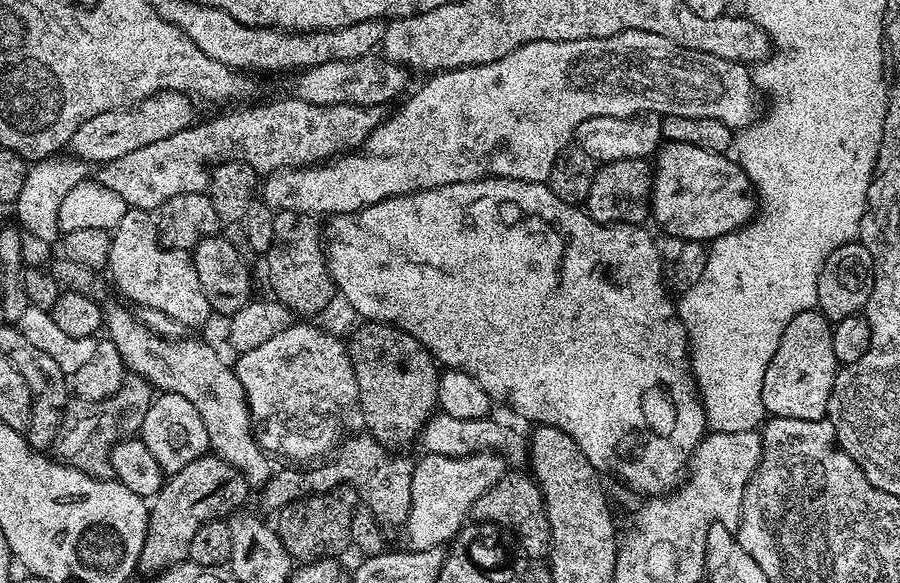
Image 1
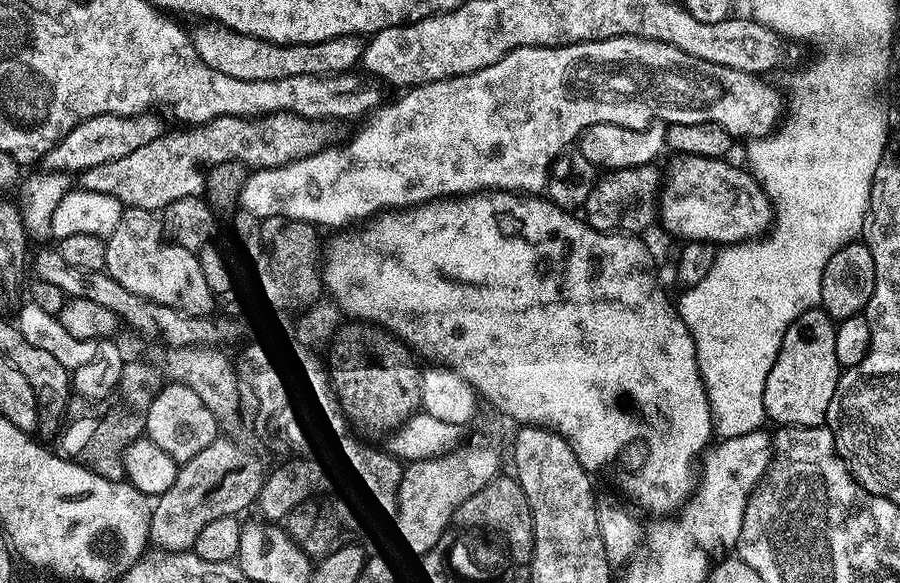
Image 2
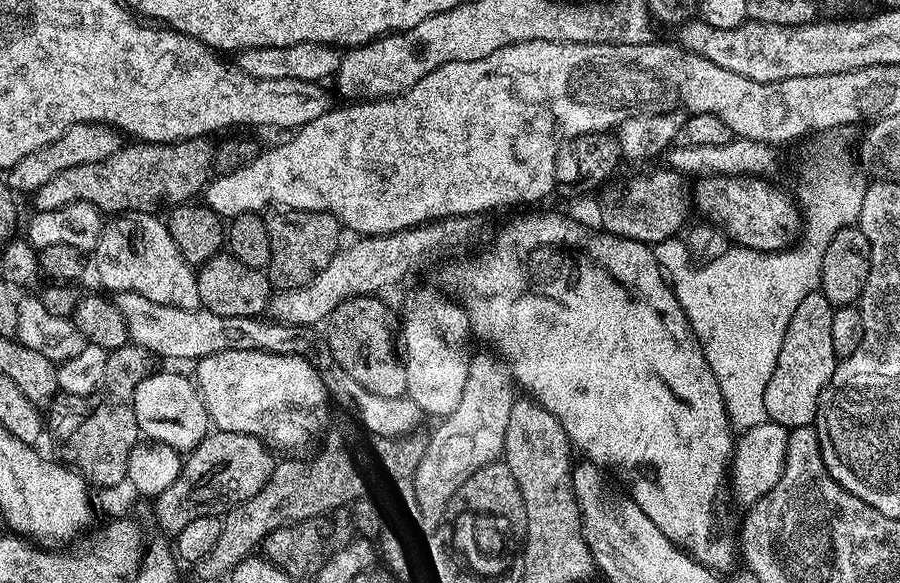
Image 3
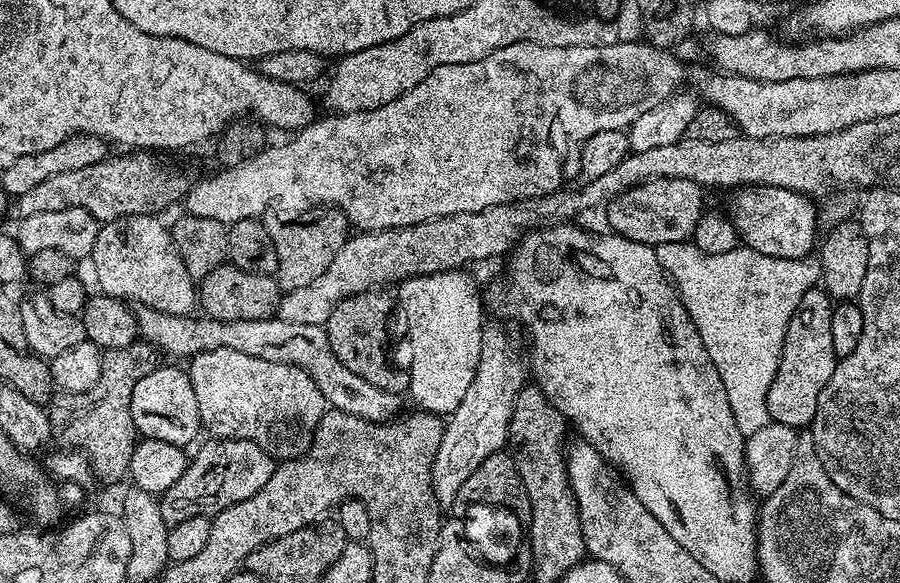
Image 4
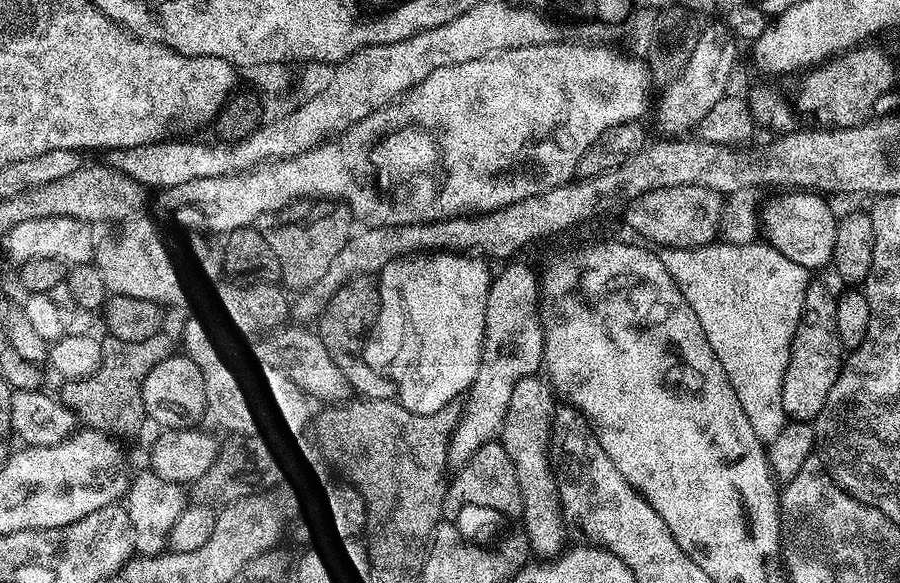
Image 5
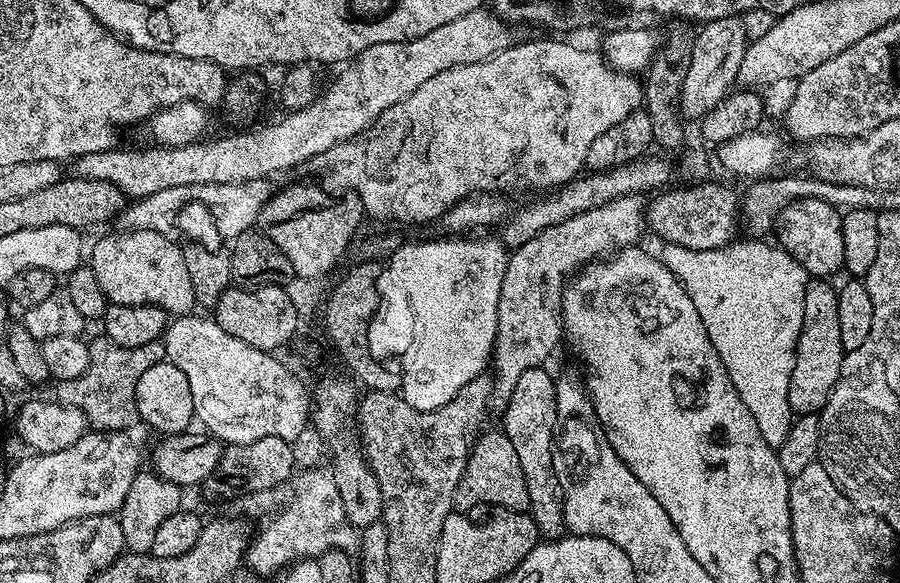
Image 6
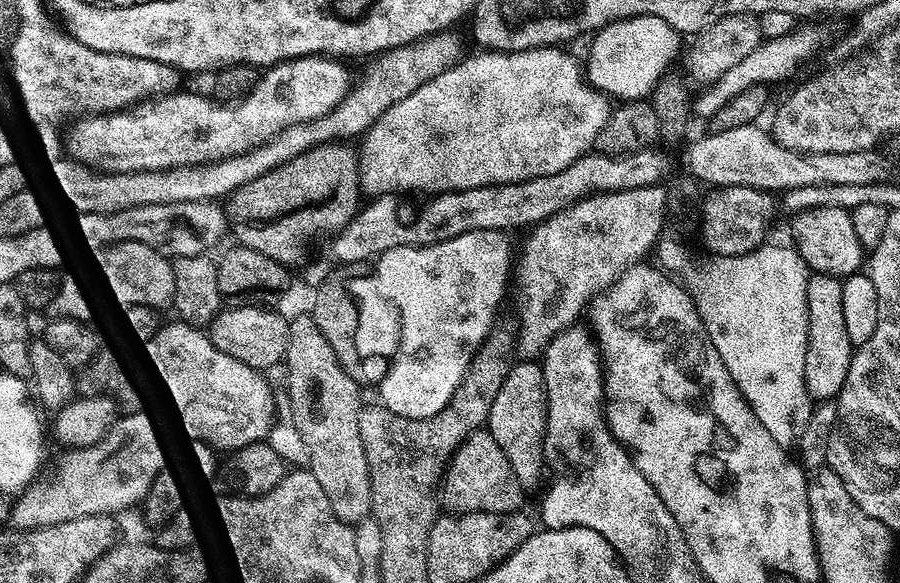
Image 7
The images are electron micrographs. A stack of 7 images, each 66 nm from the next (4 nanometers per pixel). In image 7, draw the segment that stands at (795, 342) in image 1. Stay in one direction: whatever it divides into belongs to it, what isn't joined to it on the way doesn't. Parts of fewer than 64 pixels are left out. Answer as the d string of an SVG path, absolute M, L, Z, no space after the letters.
M812 272L806 282L806 310L808 311L808 341L804 366L804 391L816 402L832 402L839 396L850 370L854 345L846 335L842 319L842 286L839 276Z

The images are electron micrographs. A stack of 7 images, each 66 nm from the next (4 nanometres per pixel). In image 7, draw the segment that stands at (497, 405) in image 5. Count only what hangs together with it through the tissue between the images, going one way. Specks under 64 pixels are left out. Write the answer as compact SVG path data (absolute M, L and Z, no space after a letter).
M653 186L621 192L598 192L577 200L570 207L535 225L527 233L529 236L524 249L515 257L514 275L510 280L510 300L516 303L515 319L518 321L515 355L530 361L543 357L548 343L559 332L579 321L576 319L582 316L595 294L608 288L625 269L643 261L647 257L644 255L655 249L662 236L660 231L664 228L664 220L664 189Z

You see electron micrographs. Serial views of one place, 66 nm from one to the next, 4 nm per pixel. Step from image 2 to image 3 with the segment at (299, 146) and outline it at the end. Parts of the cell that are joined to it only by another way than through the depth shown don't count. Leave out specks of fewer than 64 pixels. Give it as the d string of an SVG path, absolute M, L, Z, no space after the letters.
M197 138L194 140L177 140L174 144L149 144L147 142L132 142L132 145L121 146L117 152L110 158L106 158L102 162L86 162L82 166L70 166L70 170L62 170L62 174L58 174L54 178L50 178L50 182L46 182L46 186L42 186L34 193L34 200L36 200L36 206L34 206L36 212L45 212L46 210L58 210L62 206L67 204L73 204L74 202L86 202L87 204L93 204L94 207L100 209L104 214L123 214L127 211L130 212L151 212L153 214L159 213L161 210L160 204L168 204L167 206L175 206L189 203L193 198L199 197L203 193L206 185L209 183L210 175L214 168L214 144L213 141L208 138Z

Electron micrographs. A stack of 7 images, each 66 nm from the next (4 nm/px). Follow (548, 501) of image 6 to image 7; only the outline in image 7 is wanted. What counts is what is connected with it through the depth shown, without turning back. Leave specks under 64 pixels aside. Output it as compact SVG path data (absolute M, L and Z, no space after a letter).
M526 359L513 363L506 382L502 382L502 390L498 390L498 398L494 398L494 406L490 406L486 428L502 446L521 482L539 478L540 467L543 469L546 464L544 435L548 432L546 378L539 363Z

